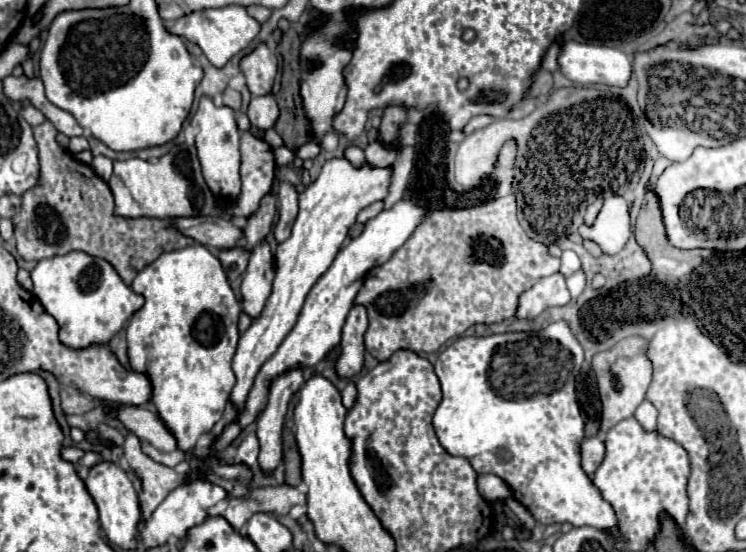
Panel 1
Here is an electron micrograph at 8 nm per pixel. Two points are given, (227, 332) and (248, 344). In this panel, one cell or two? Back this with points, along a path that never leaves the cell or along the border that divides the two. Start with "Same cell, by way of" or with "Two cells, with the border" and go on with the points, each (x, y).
Two cells, with the border (230, 401), (231, 391), (233, 390), (233, 387), (236, 383), (235, 372), (232, 368), (232, 360), (235, 356), (235, 353), (237, 352), (240, 334)

